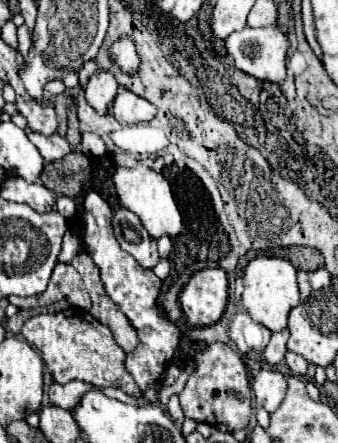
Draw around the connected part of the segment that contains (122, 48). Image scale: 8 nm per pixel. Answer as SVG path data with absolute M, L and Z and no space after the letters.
M120 39L110 47L110 55L116 61L116 65L122 67L122 71L132 73L138 67L138 57L136 57L136 49L134 43L130 39Z

